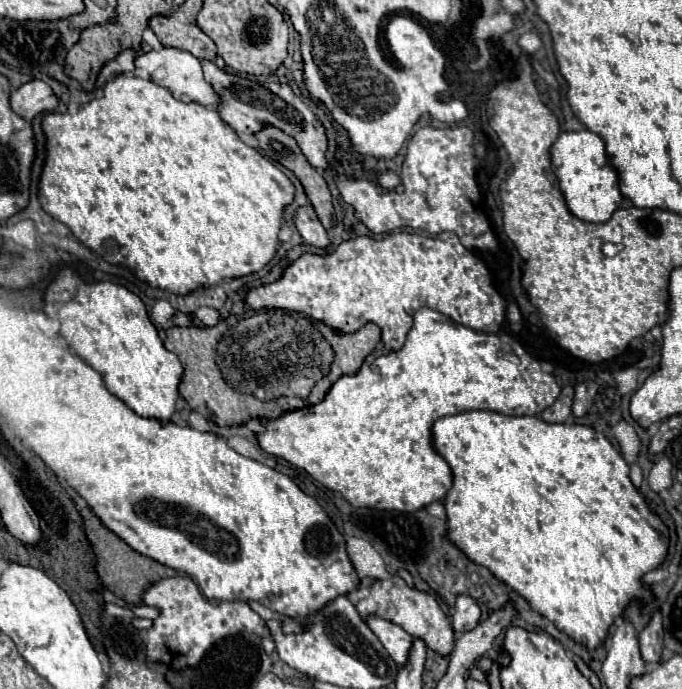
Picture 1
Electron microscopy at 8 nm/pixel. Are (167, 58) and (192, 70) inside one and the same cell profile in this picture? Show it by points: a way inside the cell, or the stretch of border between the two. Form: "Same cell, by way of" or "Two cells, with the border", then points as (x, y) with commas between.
Same cell, by way of (180, 65)

